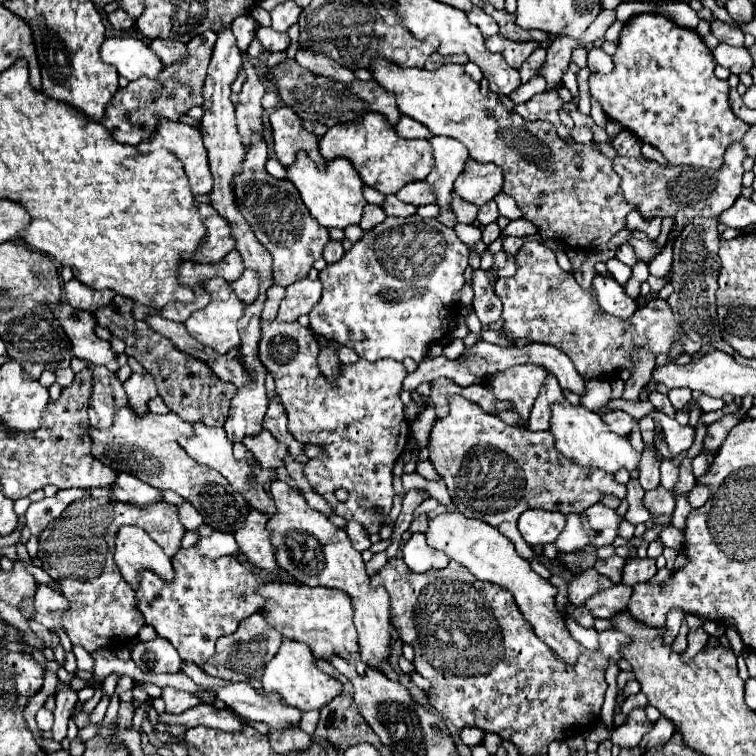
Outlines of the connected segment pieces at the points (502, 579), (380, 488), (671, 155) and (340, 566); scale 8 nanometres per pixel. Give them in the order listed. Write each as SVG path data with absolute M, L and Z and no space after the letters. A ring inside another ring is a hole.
M447 511L447 513L435 515L435 517L431 517L429 513L425 513L425 515L429 517L429 527L425 531L425 537L431 547L441 549L453 561L463 563L477 579L497 583L503 589L511 591L515 597L515 603L519 605L523 617L535 629L537 637L541 641L545 641L567 663L573 663L577 659L579 643L569 635L569 631L565 627L565 619L557 613L557 607L555 607L557 589L547 579L539 577L531 569L529 561L525 561L517 555L517 551L513 549L513 543L509 543L507 537L503 537L489 523L479 521L479 519L469 519L469 517L461 515L459 511L453 511L453 513Z
M263 325L261 327L261 341L259 341L259 359L263 367L275 377L277 395L287 411L289 417L289 431L301 441L301 443L317 443L325 449L325 455L317 457L315 461L305 463L305 475L313 489L321 493L335 509L337 515L345 517L347 521L361 523L369 533L379 533L381 519L365 507L357 503L357 497L367 497L371 505L383 507L385 511L391 509L393 503L393 465L397 457L403 453L407 439L409 439L409 425L403 415L403 403L399 399L401 383L407 375L403 363L393 359L381 359L375 363L369 363L365 359L359 359L353 365L343 365L341 375L337 381L327 381L319 369L317 369L317 353L319 343L317 337L309 327L301 325ZM337 489L345 489L349 493L347 501L339 501L335 497Z
M637 15L623 25L613 63L615 67L611 73L593 73L589 77L593 99L601 103L609 119L621 123L641 143L649 143L659 149L671 165L719 169L723 165L727 145L733 141L741 141L745 131L749 131L749 125L743 123L729 105L729 83L713 75L715 59L697 31L677 27L663 15Z
M275 479L271 483L271 495L277 511L273 517L269 517L267 527L271 531L271 543L275 545L277 565L283 567L289 575L293 575L301 585L333 587L349 593L355 609L355 629L359 637L361 661L365 661L371 667L377 667L389 655L389 643L393 631L389 623L387 591L377 593L377 589L369 585L361 553L351 547L345 531L335 527L319 511L313 511L295 489L291 489L285 481Z

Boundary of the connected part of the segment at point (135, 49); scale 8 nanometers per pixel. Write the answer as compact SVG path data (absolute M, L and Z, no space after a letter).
M131 35L107 37L101 45L101 59L111 63L127 81L135 81L143 75L155 79L163 69L163 63L147 43Z

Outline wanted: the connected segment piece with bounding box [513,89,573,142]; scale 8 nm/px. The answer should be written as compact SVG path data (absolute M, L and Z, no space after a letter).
M549 89L541 95L535 95L527 103L517 105L513 111L519 113L523 119L547 119L556 127L558 135L565 141L573 142L571 130L561 124L557 111L563 107L563 99L559 97L557 89Z

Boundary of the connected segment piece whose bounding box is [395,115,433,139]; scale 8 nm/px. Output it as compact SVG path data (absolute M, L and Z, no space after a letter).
M403 115L403 119L395 125L395 129L399 131L401 137L417 137L417 139L431 139L433 133L429 133L429 129L425 129L421 123L417 123L415 119L409 119Z

